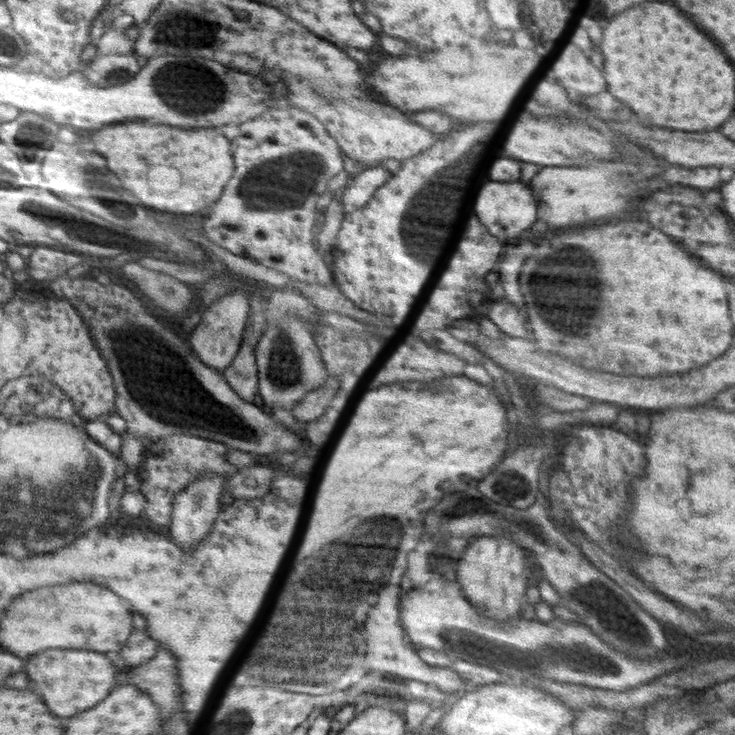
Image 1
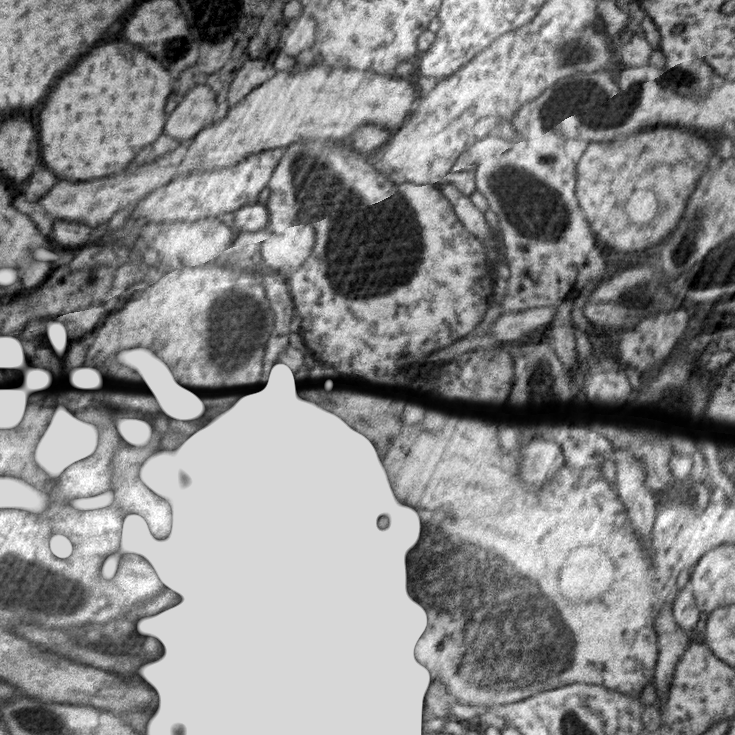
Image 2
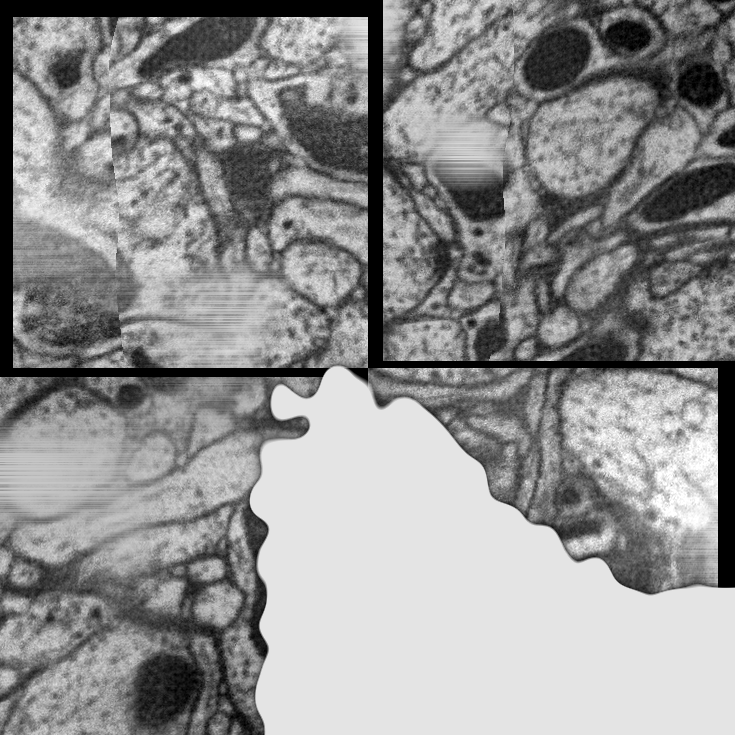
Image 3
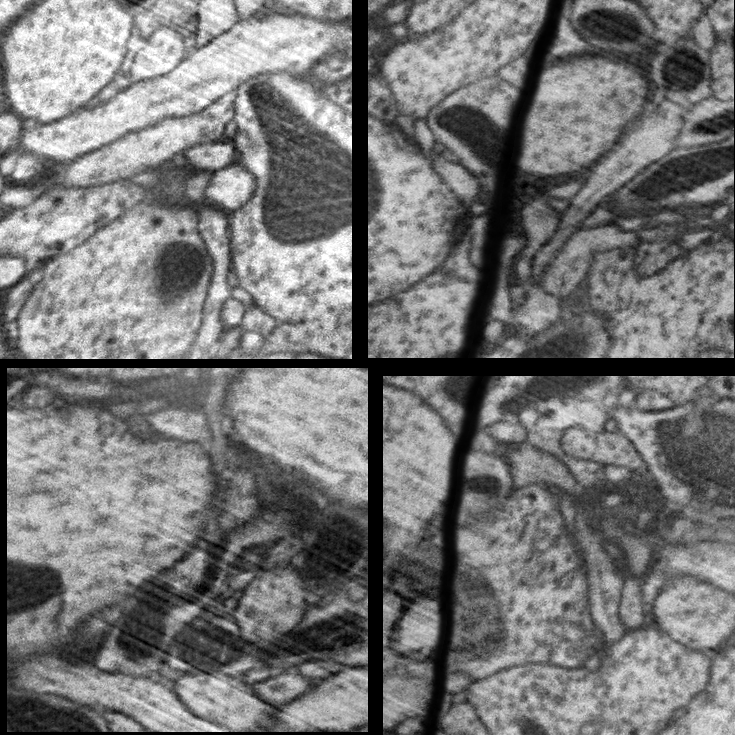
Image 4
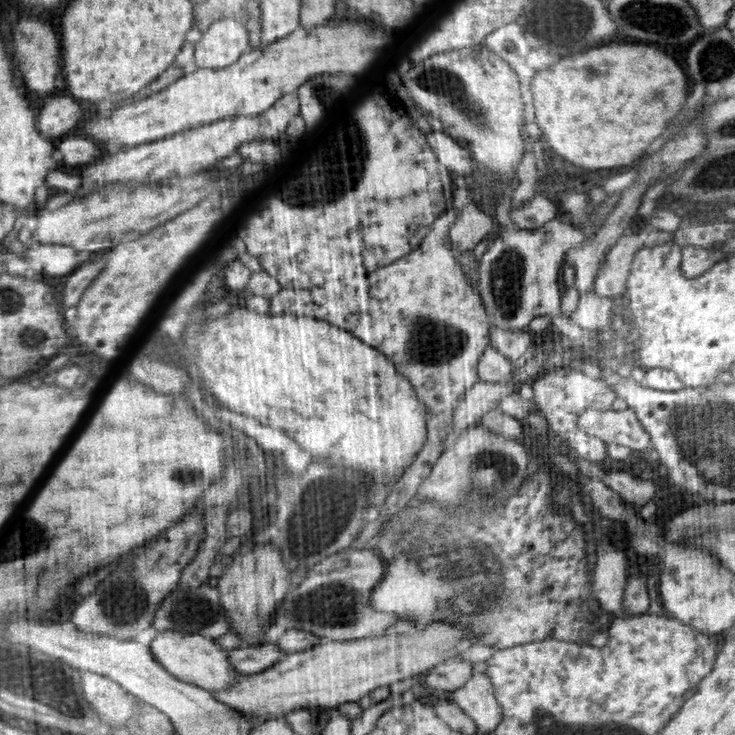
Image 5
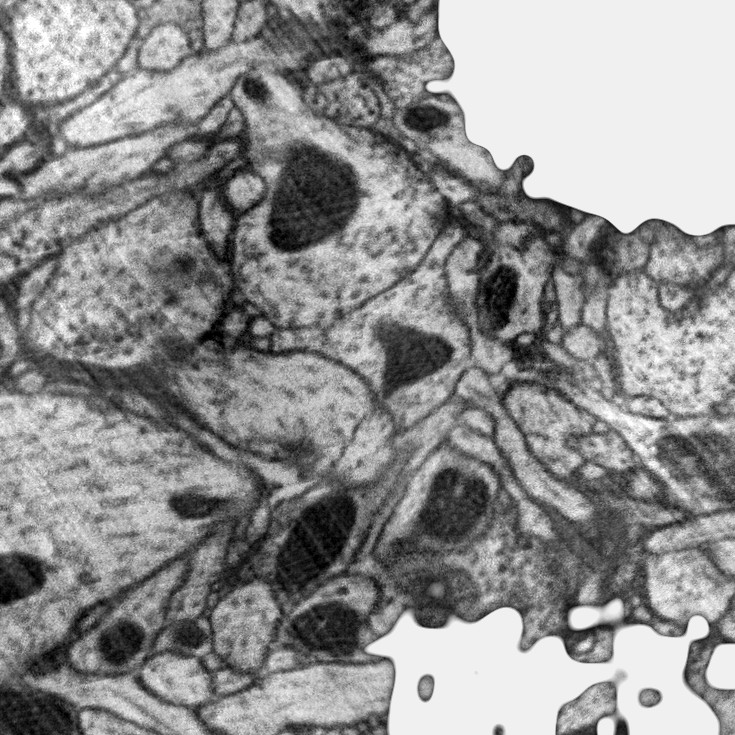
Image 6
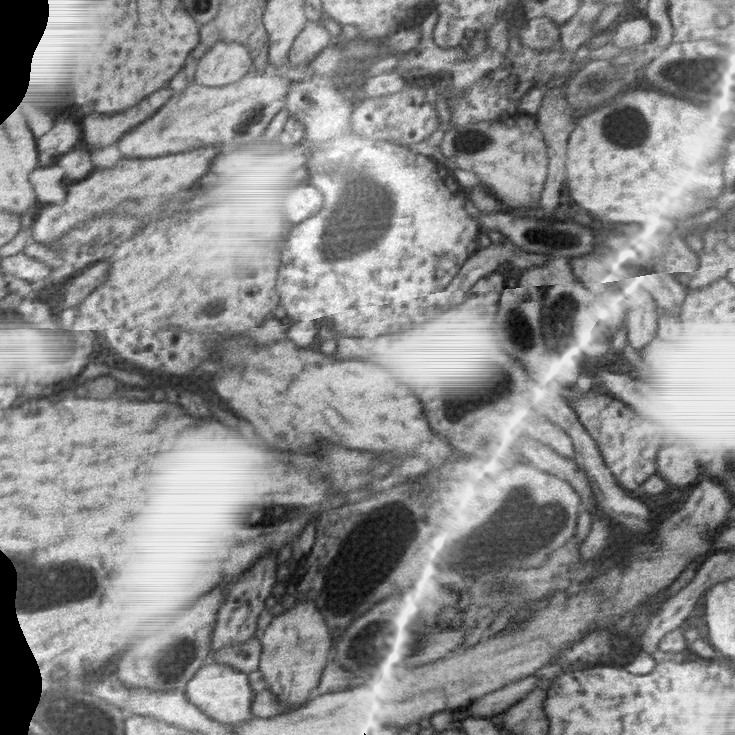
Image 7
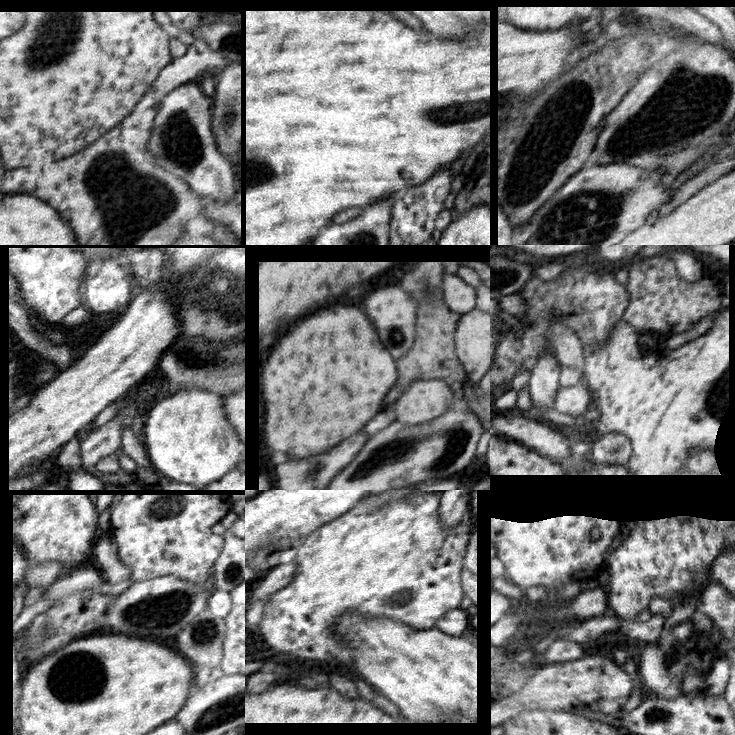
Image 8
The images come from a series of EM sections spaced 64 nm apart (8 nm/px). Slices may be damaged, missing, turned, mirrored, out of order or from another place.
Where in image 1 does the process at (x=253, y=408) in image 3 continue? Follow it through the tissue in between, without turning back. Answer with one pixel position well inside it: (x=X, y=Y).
(x=503, y=12)

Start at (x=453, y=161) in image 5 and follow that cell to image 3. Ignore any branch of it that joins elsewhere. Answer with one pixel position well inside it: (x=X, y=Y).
(x=442, y=221)

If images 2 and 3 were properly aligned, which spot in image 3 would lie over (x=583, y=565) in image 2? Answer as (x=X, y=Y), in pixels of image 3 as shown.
(x=150, y=214)

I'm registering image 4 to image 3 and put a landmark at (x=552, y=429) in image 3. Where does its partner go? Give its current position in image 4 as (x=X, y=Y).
(x=237, y=427)

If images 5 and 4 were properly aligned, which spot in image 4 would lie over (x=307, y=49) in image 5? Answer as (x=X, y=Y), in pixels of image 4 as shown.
(x=241, y=49)

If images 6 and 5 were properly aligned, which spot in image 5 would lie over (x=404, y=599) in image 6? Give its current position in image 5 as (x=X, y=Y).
(x=418, y=573)

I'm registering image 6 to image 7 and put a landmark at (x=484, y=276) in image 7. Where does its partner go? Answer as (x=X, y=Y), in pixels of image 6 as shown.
(x=459, y=247)

